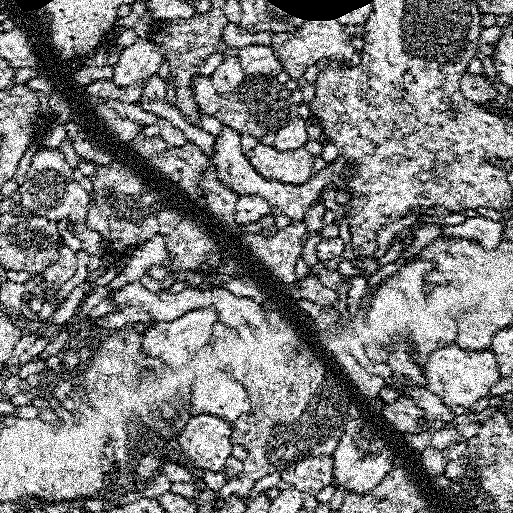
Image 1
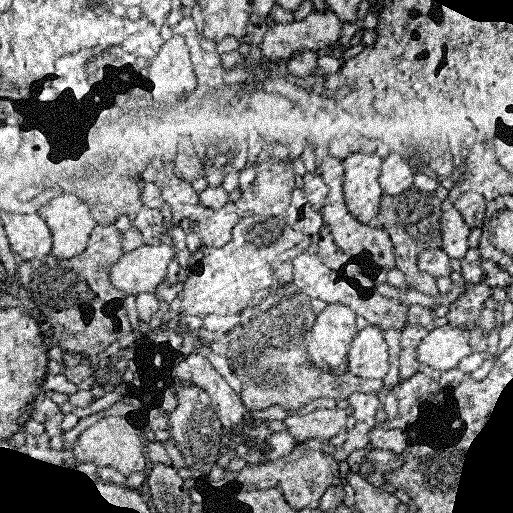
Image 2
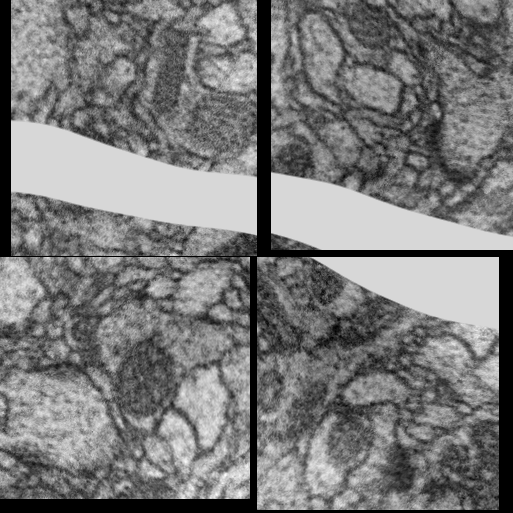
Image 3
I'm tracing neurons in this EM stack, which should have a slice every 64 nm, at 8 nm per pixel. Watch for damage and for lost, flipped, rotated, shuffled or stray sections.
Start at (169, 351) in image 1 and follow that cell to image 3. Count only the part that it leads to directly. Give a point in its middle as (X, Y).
(202, 287)

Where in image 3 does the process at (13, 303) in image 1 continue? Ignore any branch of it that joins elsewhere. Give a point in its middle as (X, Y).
(32, 237)

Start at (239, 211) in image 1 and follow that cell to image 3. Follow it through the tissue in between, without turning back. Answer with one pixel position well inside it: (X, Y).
(369, 132)

